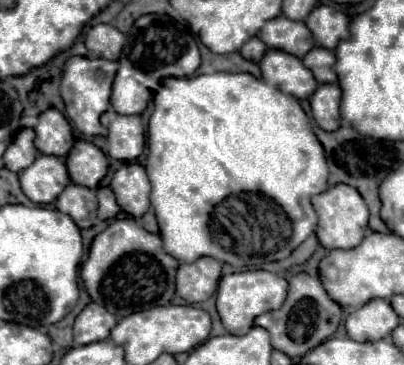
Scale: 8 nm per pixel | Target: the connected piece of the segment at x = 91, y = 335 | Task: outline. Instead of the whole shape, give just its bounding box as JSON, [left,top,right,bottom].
[73,302,117,344]

